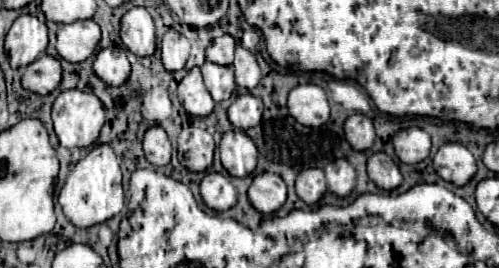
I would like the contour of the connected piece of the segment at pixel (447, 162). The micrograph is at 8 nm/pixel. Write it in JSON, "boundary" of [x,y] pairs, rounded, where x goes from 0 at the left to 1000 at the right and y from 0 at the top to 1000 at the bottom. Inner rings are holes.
{"boundary":[[[894,534],[870,578],[870,638],[898,683],[934,690],[954,653],[950,578],[922,534]]]}

